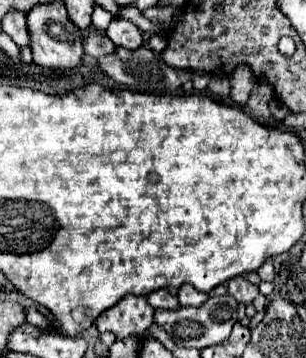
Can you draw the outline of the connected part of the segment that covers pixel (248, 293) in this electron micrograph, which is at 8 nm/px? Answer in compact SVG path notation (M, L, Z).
M235 277L229 281L229 295L233 295L237 299L237 303L253 303L253 299L259 295L257 285L249 283L245 277Z

